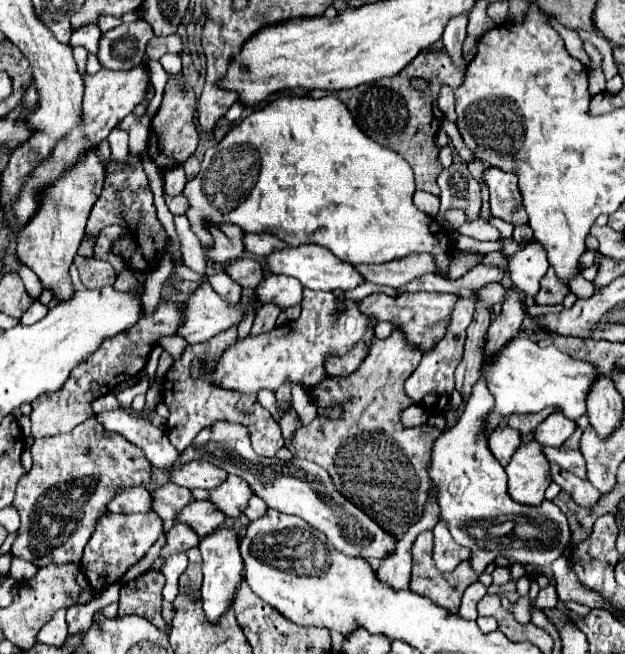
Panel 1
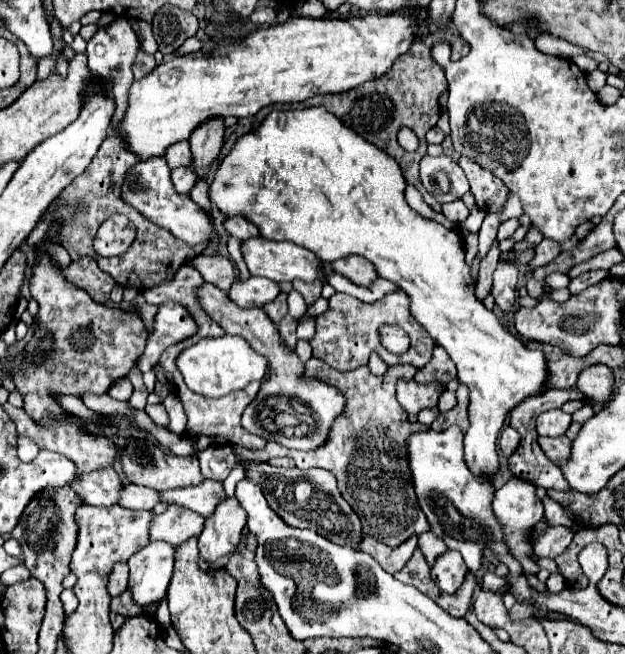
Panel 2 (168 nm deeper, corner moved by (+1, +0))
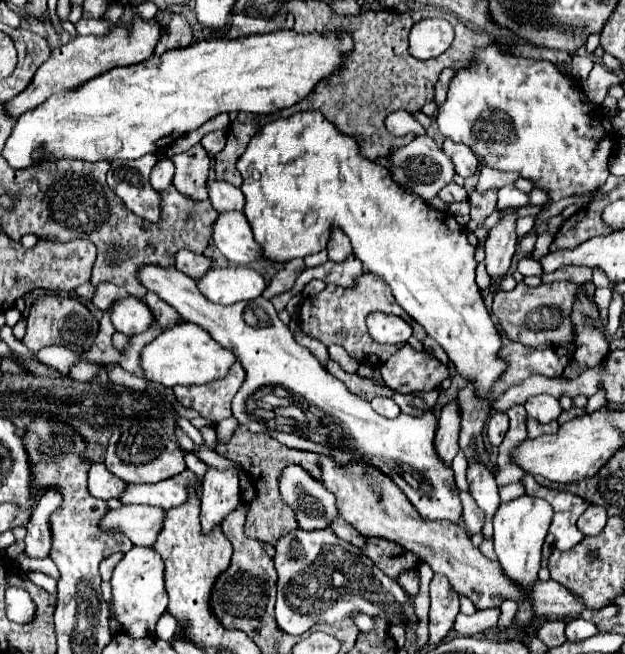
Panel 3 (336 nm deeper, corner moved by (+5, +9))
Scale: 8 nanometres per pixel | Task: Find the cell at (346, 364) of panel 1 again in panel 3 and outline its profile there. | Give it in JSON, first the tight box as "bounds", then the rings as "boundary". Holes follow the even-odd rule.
{"bounds":[300,272,426,364],"boundary":[[[366,272],[364,276],[358,278],[358,284],[354,288],[340,288],[340,286],[332,286],[328,284],[320,294],[304,298],[302,306],[300,306],[300,322],[302,322],[302,332],[320,340],[322,344],[330,346],[330,344],[340,344],[346,348],[346,352],[356,358],[360,362],[360,356],[364,356],[368,362],[372,364],[382,364],[388,360],[390,354],[394,354],[394,348],[378,348],[378,342],[370,342],[370,334],[366,328],[366,314],[378,310],[378,312],[386,312],[386,314],[396,314],[400,318],[404,318],[412,328],[414,328],[414,336],[418,340],[426,338],[426,330],[410,320],[410,316],[406,316],[406,312],[396,304],[392,292],[388,290],[388,284],[384,280],[380,280],[376,274]]]}

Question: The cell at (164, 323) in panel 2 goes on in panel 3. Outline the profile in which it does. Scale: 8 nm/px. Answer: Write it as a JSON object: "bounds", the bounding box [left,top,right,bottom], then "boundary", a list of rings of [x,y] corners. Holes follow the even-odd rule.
{"bounds":[112,298,154,336],"boundary":[[[124,298],[116,300],[114,312],[112,312],[112,324],[118,332],[126,336],[136,336],[146,332],[154,322],[154,312],[150,312],[150,306],[144,304],[144,300],[136,298]]]}

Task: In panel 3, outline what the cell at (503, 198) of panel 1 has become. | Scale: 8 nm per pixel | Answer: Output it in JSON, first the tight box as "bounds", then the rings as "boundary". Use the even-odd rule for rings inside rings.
{"bounds":[442,140,478,178],"boundary":[[[444,140],[442,150],[452,158],[456,166],[456,174],[460,174],[462,178],[470,178],[478,172],[478,158],[470,152],[468,146],[454,144],[452,140]]]}

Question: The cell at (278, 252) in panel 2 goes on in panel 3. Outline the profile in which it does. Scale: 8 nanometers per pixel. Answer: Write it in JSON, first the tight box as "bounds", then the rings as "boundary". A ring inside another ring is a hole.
{"bounds":[214,212,282,268],"boundary":[[[224,212],[214,222],[214,244],[232,264],[256,264],[266,262],[270,268],[280,268],[282,264],[274,264],[274,260],[266,260],[262,256],[262,248],[258,248],[252,238],[252,228],[242,212]]]}

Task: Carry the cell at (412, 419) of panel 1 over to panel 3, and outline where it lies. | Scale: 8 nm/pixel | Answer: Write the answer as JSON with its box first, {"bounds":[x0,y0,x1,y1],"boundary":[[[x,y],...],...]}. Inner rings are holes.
{"bounds":[370,397,401,419],"boundary":[[[376,397],[372,399],[370,405],[378,414],[386,418],[393,419],[401,413],[399,406],[392,398]]]}

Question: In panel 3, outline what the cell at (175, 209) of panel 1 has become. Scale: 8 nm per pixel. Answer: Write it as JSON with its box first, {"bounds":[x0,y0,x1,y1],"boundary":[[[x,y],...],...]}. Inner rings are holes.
{"bounds":[108,154,162,224],"boundary":[[[154,154],[138,160],[114,160],[108,172],[110,188],[136,216],[158,224],[162,220],[162,196],[150,188],[150,172],[158,158]]]}

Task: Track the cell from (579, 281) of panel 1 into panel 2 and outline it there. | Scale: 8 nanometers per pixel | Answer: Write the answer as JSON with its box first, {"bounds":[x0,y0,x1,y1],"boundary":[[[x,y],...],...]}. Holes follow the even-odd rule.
{"bounds":[546,273,570,289],"boundary":[[[550,273],[550,275],[546,277],[546,285],[548,285],[550,289],[562,289],[562,287],[568,285],[568,281],[570,281],[570,277],[564,275],[564,273]]]}

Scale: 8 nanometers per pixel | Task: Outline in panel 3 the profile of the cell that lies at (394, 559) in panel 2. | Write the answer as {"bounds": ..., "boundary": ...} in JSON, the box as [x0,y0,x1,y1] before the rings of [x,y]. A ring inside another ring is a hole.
{"bounds":[330,518,366,548],"boundary":[[[336,518],[330,528],[334,530],[334,534],[336,534],[338,538],[342,538],[342,540],[358,546],[358,548],[362,548],[362,544],[366,544],[366,538],[364,538],[362,534],[358,534],[352,524],[346,524],[346,520],[342,520],[342,518]]]}

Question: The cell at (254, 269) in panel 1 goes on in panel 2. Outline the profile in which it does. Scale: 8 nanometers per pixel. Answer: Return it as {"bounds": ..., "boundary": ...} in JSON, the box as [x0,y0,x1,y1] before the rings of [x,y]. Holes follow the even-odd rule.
{"bounds":[192,255,236,291],"boundary":[[[198,255],[192,261],[192,267],[202,275],[202,279],[206,283],[212,283],[212,285],[220,287],[222,291],[230,289],[230,285],[236,279],[232,261],[222,255]]]}

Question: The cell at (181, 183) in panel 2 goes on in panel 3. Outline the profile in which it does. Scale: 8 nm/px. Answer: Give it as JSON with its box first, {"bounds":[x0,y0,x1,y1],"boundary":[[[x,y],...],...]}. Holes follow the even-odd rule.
{"bounds":[150,158,174,192],"boundary":[[[160,158],[154,166],[154,172],[150,174],[150,182],[156,190],[162,192],[162,188],[168,188],[174,178],[174,162],[170,158]]]}

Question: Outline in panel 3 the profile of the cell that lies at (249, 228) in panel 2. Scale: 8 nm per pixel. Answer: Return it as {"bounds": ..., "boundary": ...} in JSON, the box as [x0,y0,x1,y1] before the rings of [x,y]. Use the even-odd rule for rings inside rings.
{"bounds":[208,182,244,214],"boundary":[[[212,182],[208,184],[208,192],[210,192],[210,202],[212,206],[222,214],[222,212],[230,212],[230,210],[238,210],[244,212],[244,194],[240,192],[240,188],[226,184],[226,182]]]}

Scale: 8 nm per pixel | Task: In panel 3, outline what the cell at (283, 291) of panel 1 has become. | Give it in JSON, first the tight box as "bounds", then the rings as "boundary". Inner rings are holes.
{"bounds":[198,266,264,304],"boundary":[[[228,266],[212,268],[204,278],[198,280],[200,292],[216,304],[236,304],[240,300],[258,298],[264,288],[264,276],[252,268]]]}

